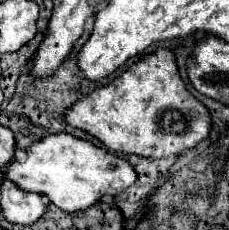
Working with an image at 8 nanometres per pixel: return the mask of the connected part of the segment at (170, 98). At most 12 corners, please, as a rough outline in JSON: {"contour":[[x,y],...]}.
{"contour":[[157,48],[65,110],[109,150],[179,156],[209,134]]}

